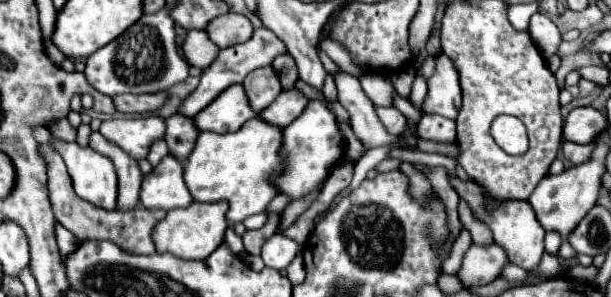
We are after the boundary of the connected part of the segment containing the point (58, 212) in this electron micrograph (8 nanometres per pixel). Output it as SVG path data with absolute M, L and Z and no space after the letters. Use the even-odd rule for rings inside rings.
M40 146L44 158L50 162L50 202L54 206L54 216L62 226L66 226L72 234L76 234L80 240L86 238L98 238L98 240L114 240L118 246L124 246L124 250L136 252L136 254L154 254L154 240L152 230L154 226L166 216L166 210L146 210L144 206L136 206L134 210L102 210L86 200L82 200L74 188L72 178L66 170L66 164L62 162L60 154L54 154L50 146Z

